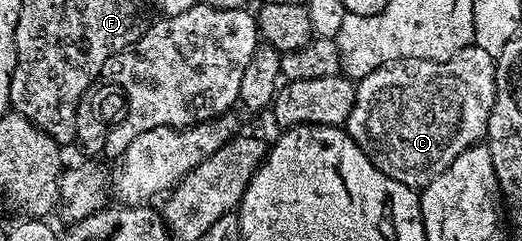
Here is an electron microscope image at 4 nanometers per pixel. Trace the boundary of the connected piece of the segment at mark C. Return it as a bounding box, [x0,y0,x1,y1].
[343,45,495,189]

